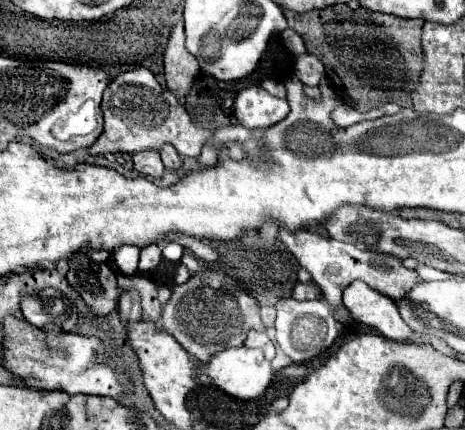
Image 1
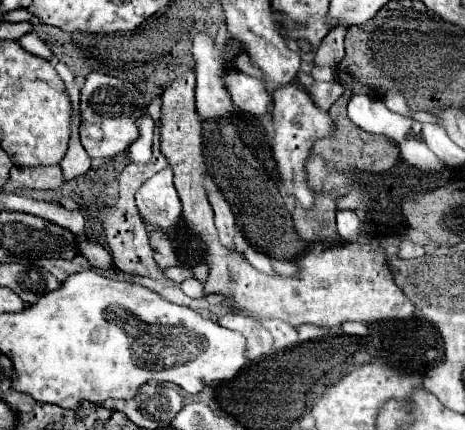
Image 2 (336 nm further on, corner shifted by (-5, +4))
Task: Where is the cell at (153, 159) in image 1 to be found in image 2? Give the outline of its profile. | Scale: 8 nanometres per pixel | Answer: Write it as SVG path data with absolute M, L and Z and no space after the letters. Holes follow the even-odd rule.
M171 167L149 177L135 195L141 219L171 233L181 217L181 201L173 187Z

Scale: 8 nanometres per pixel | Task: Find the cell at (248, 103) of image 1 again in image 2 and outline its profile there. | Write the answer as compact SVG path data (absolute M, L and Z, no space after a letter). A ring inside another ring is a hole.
M227 71L225 73L225 87L233 99L233 103L253 115L253 117L263 117L271 109L271 95L265 89L265 83L249 77L241 71Z

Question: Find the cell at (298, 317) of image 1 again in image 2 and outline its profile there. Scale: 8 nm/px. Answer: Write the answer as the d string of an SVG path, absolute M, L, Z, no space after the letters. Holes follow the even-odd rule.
M247 247L247 249L245 249L245 257L249 259L249 263L251 263L255 269L259 269L259 271L263 271L263 273L267 273L267 275L279 275L279 273L273 269L271 259L265 257L265 255L261 255L261 253L257 253L255 249Z

